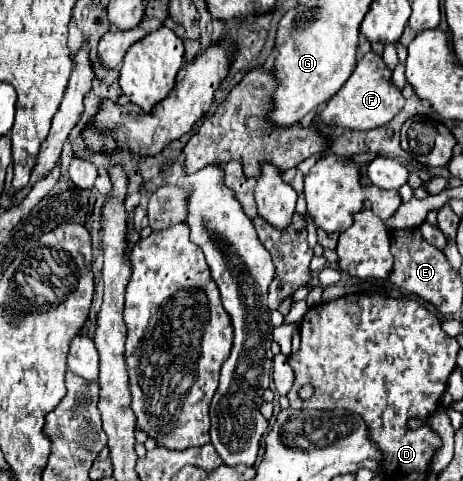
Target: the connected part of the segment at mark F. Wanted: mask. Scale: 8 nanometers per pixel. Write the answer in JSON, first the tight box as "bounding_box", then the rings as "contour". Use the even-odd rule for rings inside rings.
{"bounding_box":[319,52,405,130],"contour":[[[367,52],[363,58],[357,60],[357,66],[349,80],[341,86],[341,90],[329,100],[325,110],[321,110],[319,118],[325,124],[337,124],[355,130],[371,130],[377,126],[387,124],[405,104],[401,90],[391,80],[391,70],[385,66],[381,54]]]}

